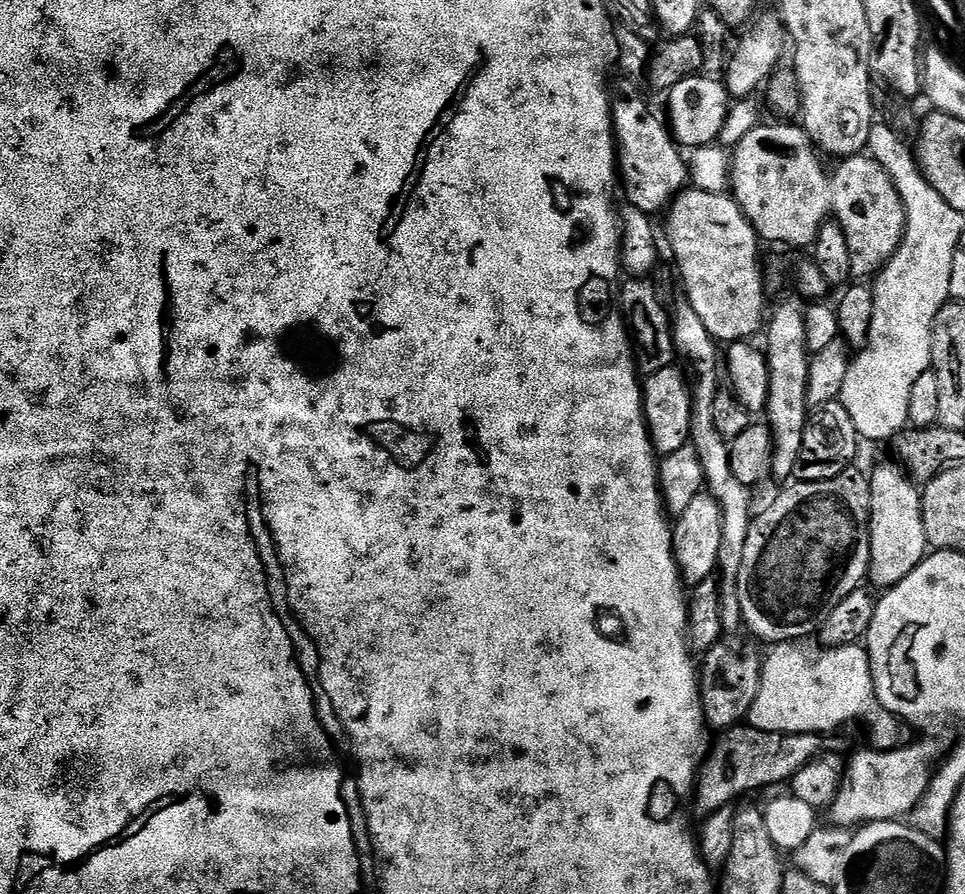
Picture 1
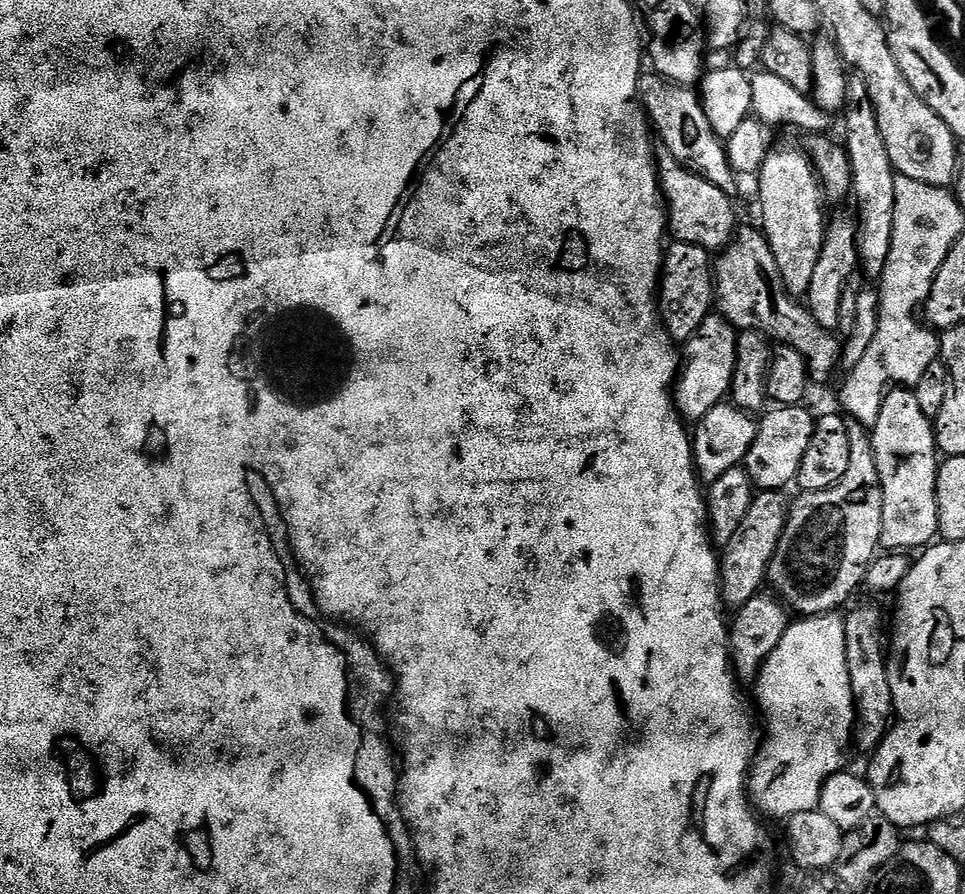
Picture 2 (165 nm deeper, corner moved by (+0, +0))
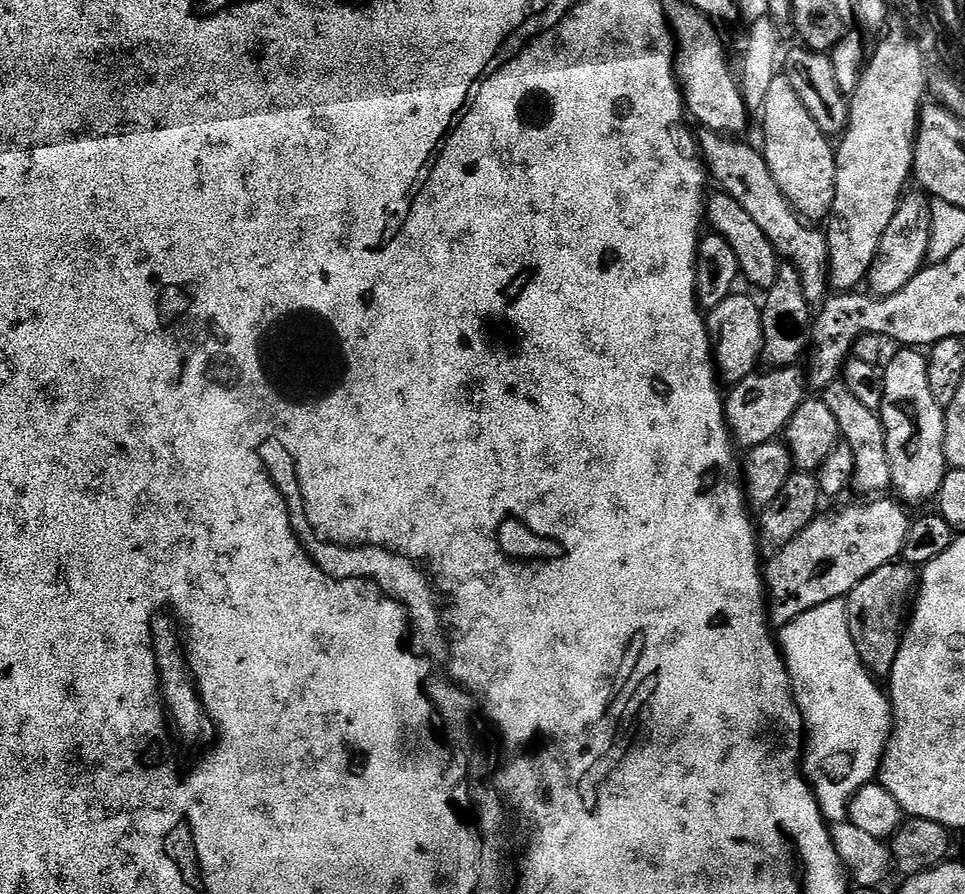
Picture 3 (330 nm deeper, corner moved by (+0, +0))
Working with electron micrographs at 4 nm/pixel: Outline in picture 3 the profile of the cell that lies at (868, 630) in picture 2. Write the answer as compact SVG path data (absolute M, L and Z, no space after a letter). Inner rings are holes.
M893 562L862 578L846 597L850 634L864 663L877 677L884 678L891 673L917 588L917 569L907 562Z

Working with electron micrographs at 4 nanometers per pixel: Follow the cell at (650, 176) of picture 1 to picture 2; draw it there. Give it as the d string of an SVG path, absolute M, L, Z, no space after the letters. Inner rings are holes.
M661 151L656 158L660 178L660 194L666 205L666 224L677 241L697 244L709 250L723 250L732 243L737 231L736 208L725 189L714 186L706 178L679 164L674 154Z

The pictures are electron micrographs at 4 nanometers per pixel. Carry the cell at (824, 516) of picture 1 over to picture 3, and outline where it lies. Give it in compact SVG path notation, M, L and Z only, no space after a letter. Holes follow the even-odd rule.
M838 379L822 394L826 407L834 413L838 422L841 437L848 443L850 450L854 450L854 478L852 483L855 491L868 492L864 494L884 494L892 488L892 475L890 474L890 458L886 454L886 434L884 423L880 420L880 413L868 409L860 399Z

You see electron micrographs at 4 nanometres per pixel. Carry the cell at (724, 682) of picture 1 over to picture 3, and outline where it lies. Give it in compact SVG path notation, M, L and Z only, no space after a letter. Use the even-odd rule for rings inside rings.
M868 498L865 499L868 500L865 504L848 504L837 512L817 515L797 537L791 538L786 546L782 546L782 550L770 557L762 575L767 596L766 612L777 629L786 627L794 622L794 618L819 608L826 602L844 600L852 593L854 586L862 582L862 578L901 559L906 534L912 528L912 520L907 512L909 509L899 499L884 499L888 498Z

